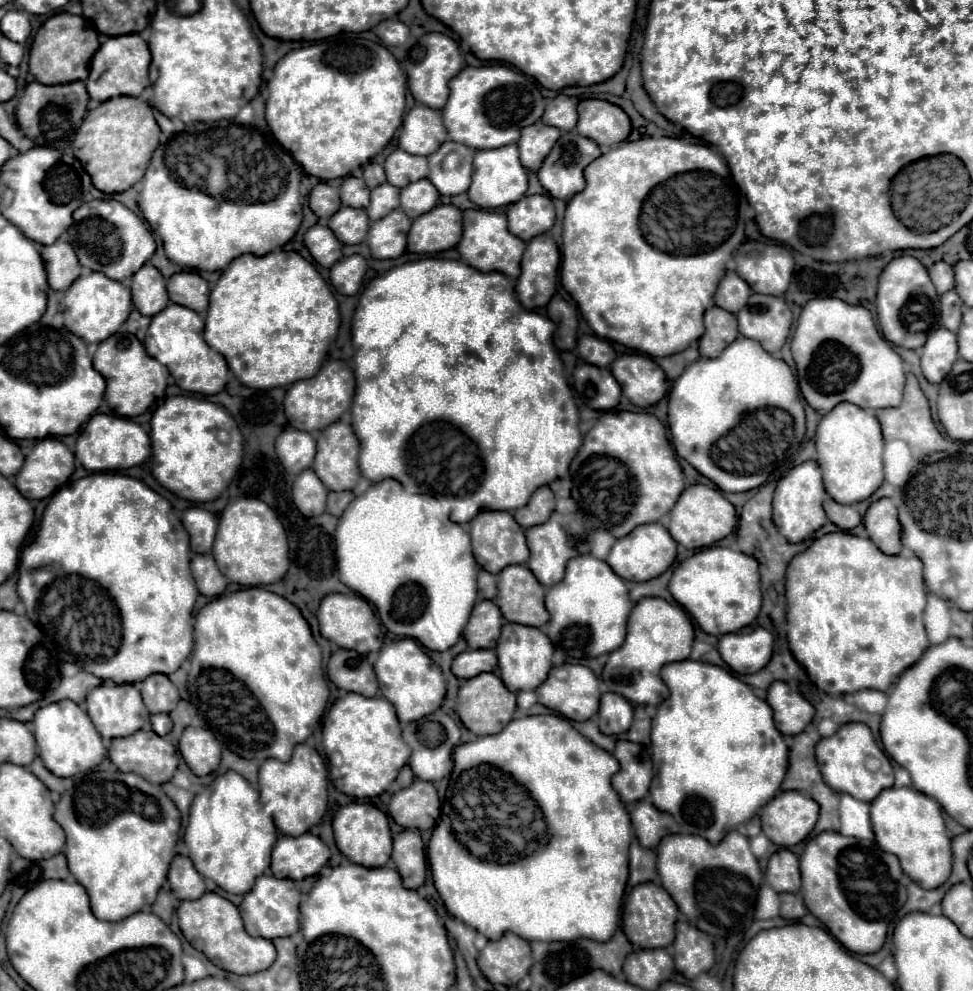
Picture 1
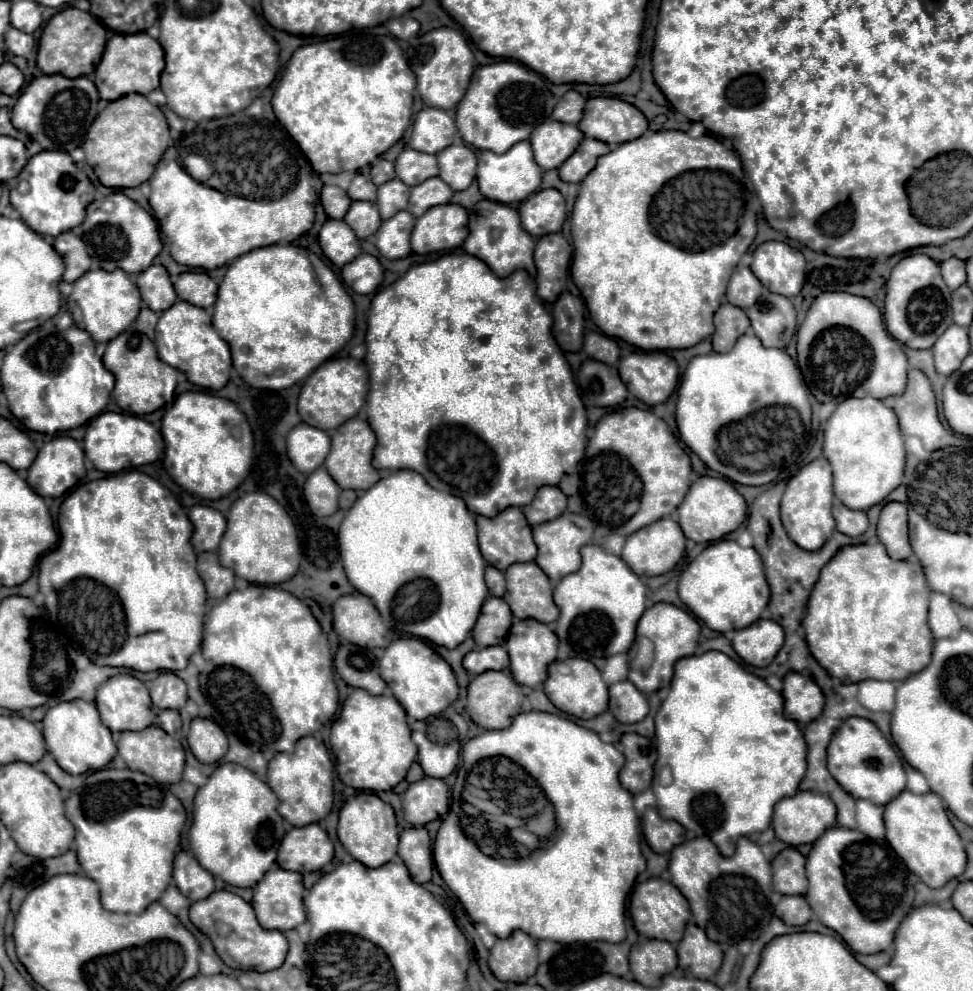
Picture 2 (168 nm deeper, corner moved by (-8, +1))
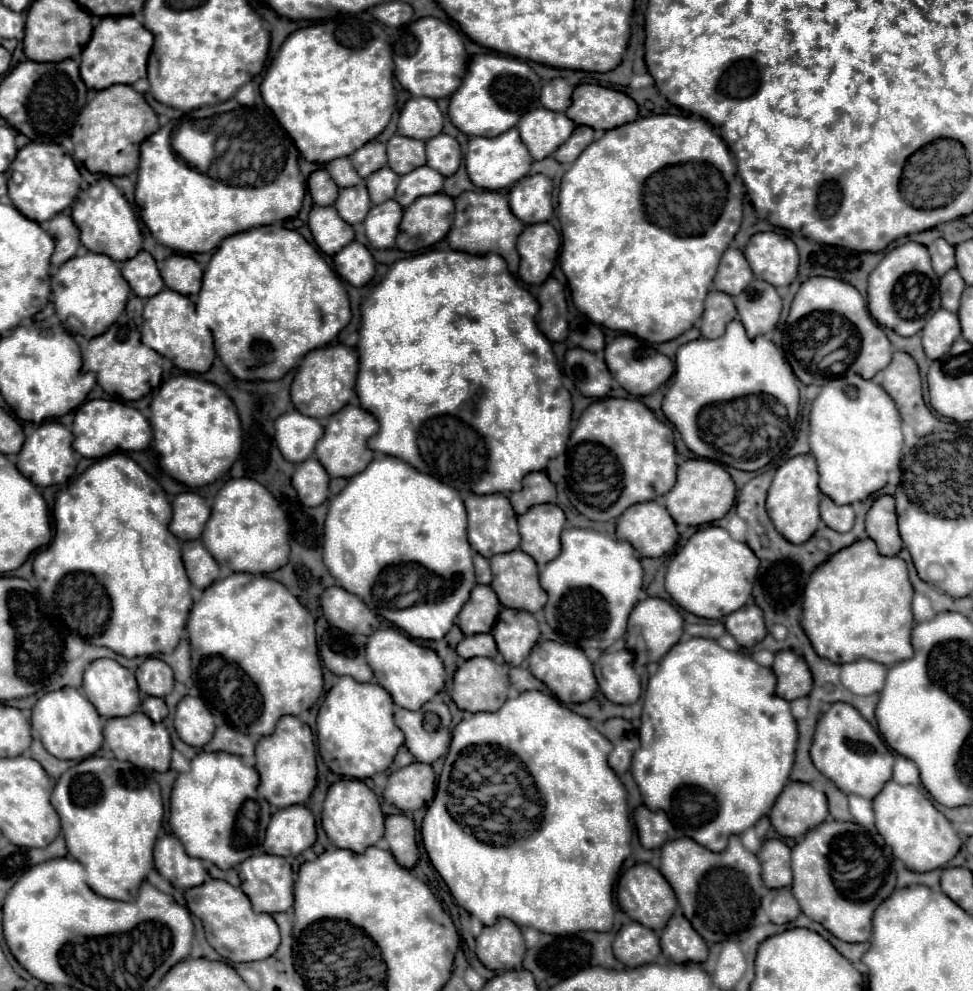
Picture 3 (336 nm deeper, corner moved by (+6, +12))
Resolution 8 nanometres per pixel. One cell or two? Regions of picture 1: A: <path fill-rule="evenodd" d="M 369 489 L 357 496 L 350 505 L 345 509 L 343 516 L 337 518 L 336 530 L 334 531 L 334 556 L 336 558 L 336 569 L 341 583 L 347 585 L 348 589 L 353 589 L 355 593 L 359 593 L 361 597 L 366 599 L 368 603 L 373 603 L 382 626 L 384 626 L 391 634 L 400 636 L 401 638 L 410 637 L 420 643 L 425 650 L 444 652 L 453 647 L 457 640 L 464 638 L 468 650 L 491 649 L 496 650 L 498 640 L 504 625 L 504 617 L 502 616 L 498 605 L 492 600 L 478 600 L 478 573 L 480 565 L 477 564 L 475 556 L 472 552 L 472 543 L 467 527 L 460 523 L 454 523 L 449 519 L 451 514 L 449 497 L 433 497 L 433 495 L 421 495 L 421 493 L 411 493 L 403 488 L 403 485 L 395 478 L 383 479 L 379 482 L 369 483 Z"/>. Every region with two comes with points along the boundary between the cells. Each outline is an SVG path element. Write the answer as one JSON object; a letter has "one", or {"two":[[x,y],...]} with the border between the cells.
{"A":{"two":[[478,600],[469,613],[461,634],[462,637]]}}

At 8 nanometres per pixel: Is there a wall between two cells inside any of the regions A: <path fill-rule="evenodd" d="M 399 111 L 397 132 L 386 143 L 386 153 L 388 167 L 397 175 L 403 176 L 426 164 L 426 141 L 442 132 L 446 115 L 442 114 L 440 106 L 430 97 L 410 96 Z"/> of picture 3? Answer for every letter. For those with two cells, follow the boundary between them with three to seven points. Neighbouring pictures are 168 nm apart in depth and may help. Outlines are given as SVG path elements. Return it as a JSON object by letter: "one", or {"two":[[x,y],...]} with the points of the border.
{"A":{"two":[[396,134],[420,139],[425,142]]}}

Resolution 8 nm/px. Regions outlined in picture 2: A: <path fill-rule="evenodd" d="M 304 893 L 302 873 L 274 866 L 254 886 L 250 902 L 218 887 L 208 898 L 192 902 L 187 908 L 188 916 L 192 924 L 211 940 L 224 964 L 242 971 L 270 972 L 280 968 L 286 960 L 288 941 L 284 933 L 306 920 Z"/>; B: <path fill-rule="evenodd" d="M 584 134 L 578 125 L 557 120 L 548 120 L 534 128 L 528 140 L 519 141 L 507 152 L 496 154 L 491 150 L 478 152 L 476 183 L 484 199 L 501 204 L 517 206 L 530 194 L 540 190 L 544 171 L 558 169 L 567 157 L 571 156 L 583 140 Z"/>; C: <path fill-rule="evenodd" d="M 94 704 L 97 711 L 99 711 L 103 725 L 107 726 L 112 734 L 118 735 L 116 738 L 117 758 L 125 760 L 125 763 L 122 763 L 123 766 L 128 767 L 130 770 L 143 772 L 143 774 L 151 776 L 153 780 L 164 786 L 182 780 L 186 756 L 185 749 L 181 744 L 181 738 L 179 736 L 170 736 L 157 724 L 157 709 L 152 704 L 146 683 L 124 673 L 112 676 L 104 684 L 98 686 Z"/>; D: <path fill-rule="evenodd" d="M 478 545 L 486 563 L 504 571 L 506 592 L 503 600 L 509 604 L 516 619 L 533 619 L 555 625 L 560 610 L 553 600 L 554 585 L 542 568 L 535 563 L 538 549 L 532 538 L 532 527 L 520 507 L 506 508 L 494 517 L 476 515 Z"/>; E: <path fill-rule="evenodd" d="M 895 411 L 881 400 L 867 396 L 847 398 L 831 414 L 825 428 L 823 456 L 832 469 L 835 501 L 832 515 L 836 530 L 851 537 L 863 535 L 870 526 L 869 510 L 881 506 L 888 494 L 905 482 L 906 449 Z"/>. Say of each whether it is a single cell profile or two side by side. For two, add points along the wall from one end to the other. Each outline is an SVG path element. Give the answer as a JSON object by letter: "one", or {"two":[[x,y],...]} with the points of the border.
{"A":{"two":[[250,902],[258,923],[264,929],[278,929],[284,932]]},"B":{"two":[[529,140],[534,161],[543,171]]},"C":{"two":[[156,724],[154,723],[141,730],[121,731],[117,734]]},"D":{"two":[[534,561],[512,563],[504,571]]},"E":{"two":[[835,500],[839,500],[848,507],[866,511]]}}

